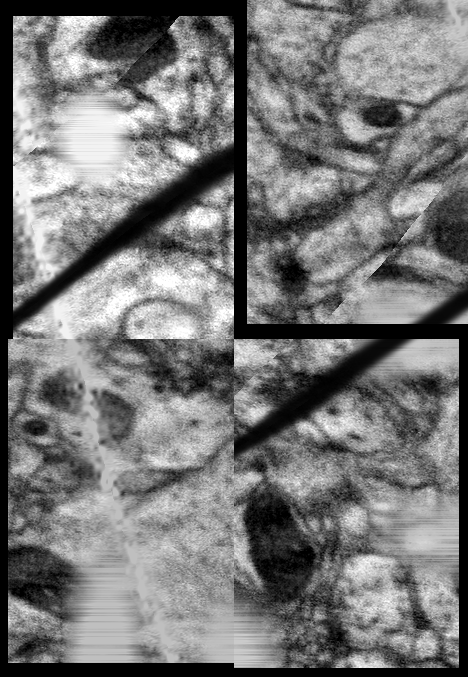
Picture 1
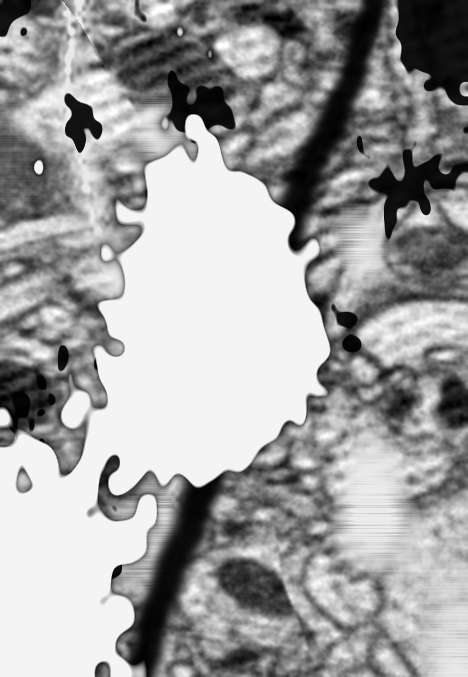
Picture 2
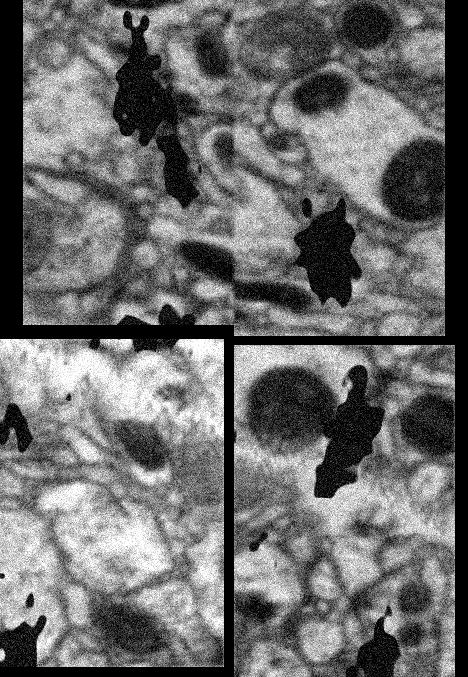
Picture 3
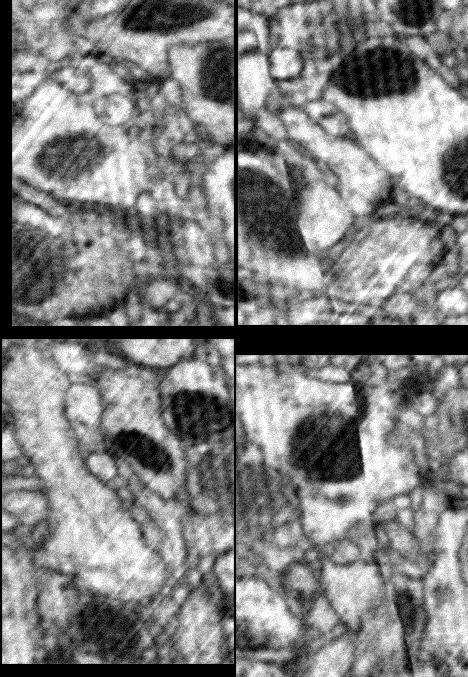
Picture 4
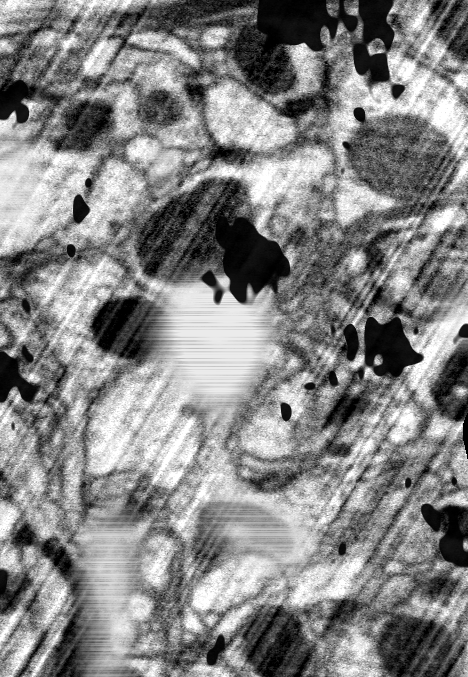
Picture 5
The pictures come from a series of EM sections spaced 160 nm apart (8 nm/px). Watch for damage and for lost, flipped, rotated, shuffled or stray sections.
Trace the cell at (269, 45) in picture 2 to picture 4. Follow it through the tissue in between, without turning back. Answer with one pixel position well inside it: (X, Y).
(254, 75)

